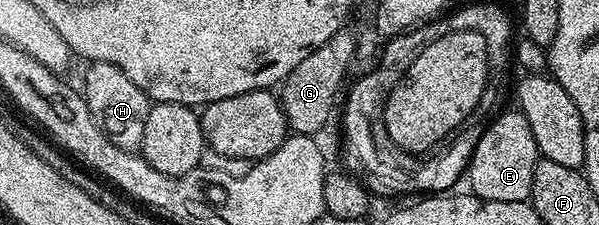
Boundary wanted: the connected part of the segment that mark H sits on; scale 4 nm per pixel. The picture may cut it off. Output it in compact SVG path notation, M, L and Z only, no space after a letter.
M92 62L85 68L87 70L82 78L80 93L86 99L88 112L92 112L98 127L108 136L108 140L112 140L112 144L116 144L116 148L141 151L144 123L148 121L148 112L152 105L150 97L136 88L136 84L132 84L132 80L128 80L128 76L124 76L124 72L116 68L116 64Z

